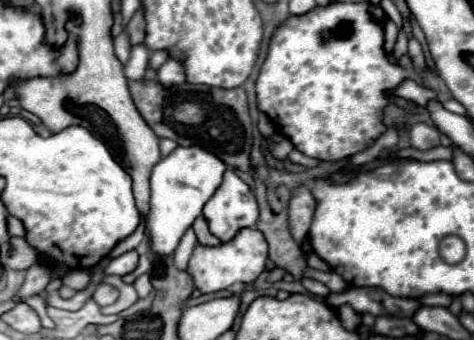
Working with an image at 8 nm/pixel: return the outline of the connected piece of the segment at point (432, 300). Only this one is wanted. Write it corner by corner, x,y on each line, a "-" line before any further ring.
425,295
419,299
425,307
449,307
453,303
451,295

